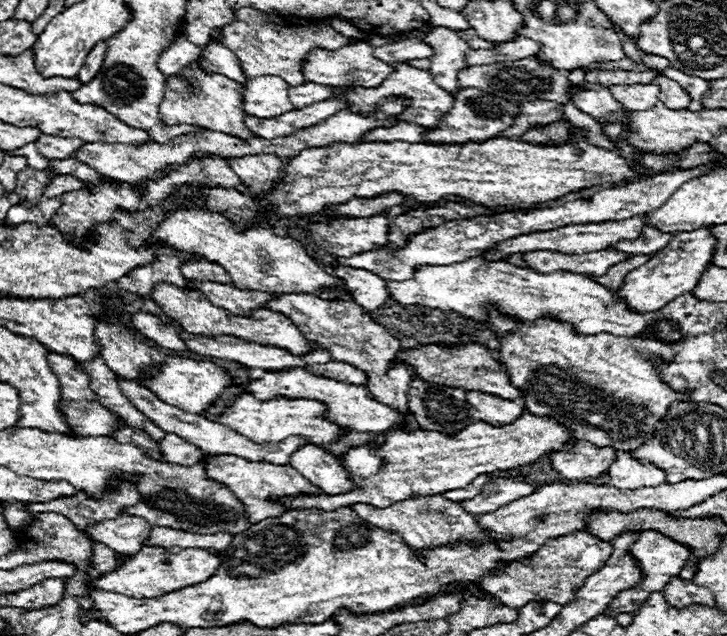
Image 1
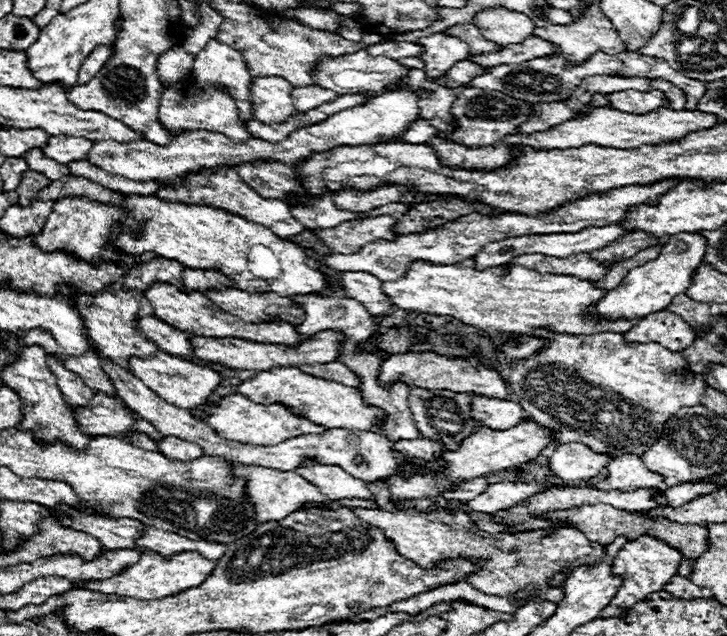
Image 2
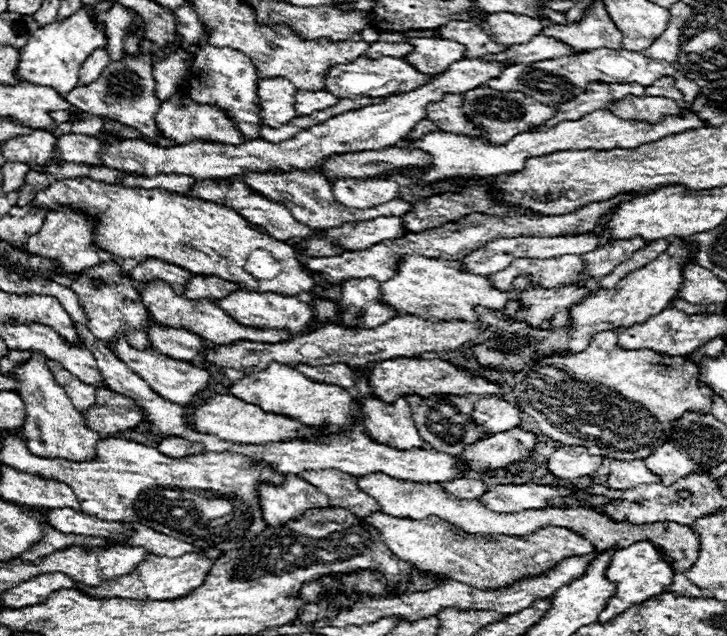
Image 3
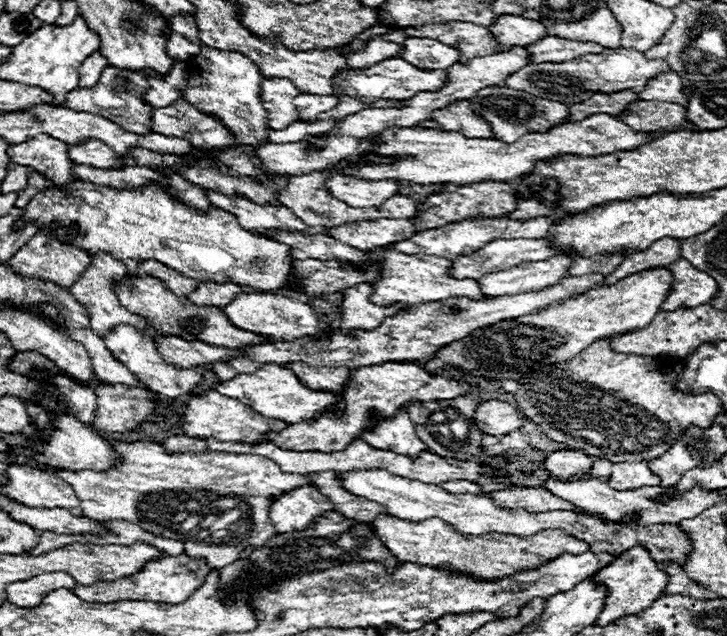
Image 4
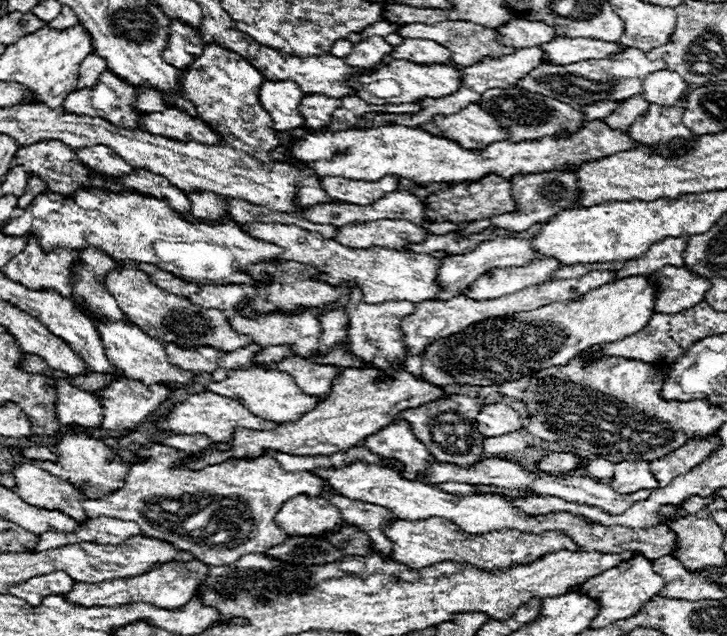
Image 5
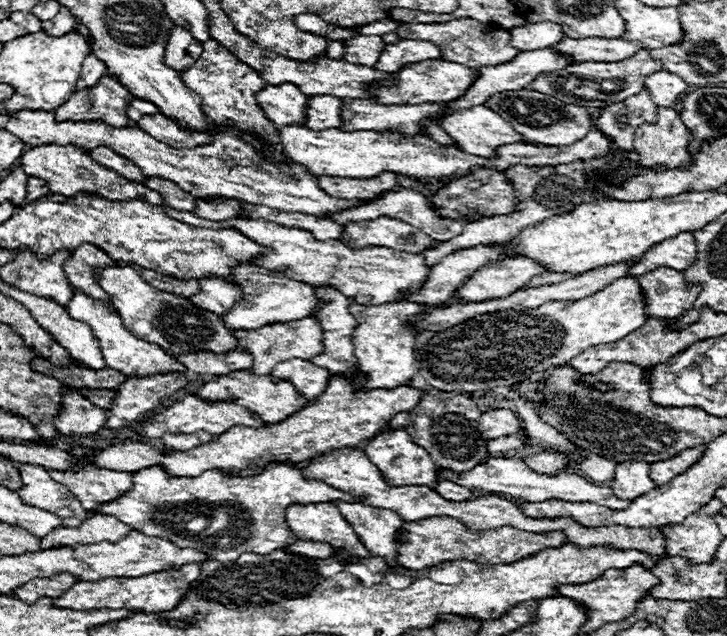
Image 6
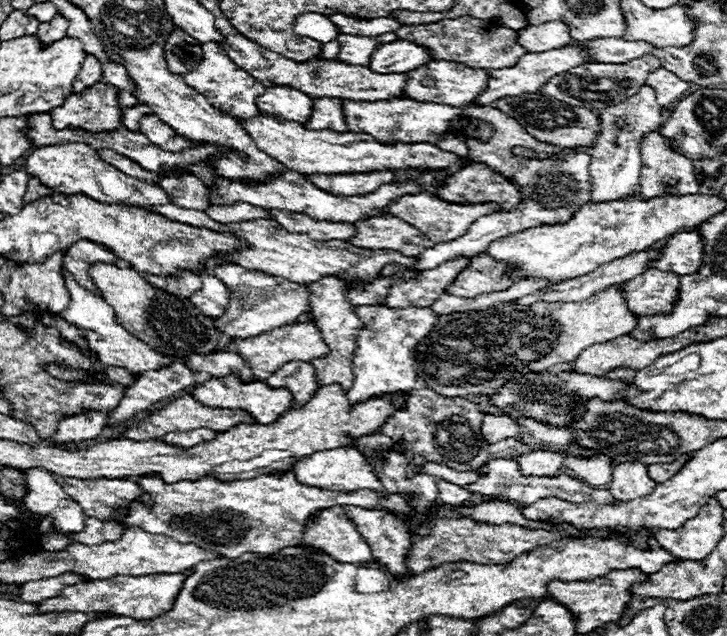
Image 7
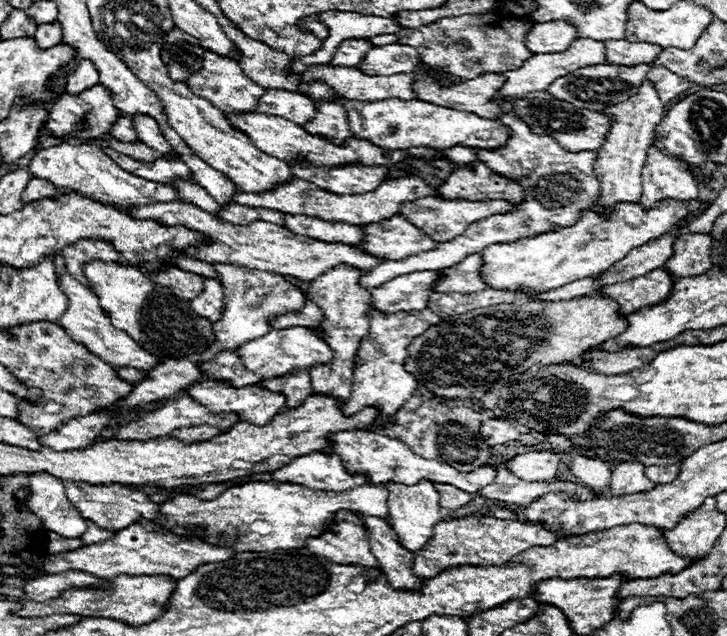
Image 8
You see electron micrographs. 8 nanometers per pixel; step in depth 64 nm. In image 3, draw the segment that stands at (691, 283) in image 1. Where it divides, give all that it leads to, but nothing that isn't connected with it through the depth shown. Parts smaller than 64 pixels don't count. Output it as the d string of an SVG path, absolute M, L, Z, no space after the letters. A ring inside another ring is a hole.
M674 238L670 242L670 250L666 254L658 256L650 266L644 266L642 270L630 272L618 286L612 290L600 288L596 294L584 298L580 304L574 304L570 308L570 326L562 328L532 328L530 322L506 322L502 324L492 338L486 338L482 342L468 342L462 346L466 358L474 358L480 368L492 368L498 372L520 372L524 364L540 360L544 356L554 356L554 354L578 354L582 352L594 334L598 332L618 332L622 328L630 328L634 324L644 324L650 316L662 312L674 294L682 286L682 274L680 274L680 264L690 262L690 252L694 252L694 246L688 248L682 244L680 238Z

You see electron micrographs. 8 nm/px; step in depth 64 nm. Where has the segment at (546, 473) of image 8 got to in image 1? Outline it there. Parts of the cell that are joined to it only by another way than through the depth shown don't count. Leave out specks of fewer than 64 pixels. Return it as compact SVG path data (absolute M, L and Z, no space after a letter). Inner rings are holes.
M578 440L570 450L550 452L550 460L556 472L568 480L582 480L600 476L614 462L616 452L610 448L596 448L590 442Z

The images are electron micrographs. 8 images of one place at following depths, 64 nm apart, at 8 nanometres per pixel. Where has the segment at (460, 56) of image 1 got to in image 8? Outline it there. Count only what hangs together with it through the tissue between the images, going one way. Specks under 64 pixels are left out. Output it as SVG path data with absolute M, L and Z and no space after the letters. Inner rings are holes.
M390 44L382 48L372 48L356 68L368 76L390 76L400 72L414 72L420 64L422 62L414 48Z

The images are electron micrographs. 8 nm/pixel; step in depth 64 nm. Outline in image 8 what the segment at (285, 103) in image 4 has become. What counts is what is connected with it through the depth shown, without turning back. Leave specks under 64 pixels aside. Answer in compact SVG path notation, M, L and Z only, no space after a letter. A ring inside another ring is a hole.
M268 88L264 92L264 96L260 96L258 110L262 114L278 114L280 118L298 122L300 126L310 122L316 114L316 106L314 106L314 102L310 102L310 98L306 98L298 92L274 90L274 88Z

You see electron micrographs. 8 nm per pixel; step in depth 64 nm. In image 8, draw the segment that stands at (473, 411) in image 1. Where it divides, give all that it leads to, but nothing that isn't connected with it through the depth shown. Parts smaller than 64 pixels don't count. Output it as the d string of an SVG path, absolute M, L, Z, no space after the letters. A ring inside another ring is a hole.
M504 418L486 420L480 428L480 434L482 434L486 446L490 446L490 448L498 446L498 444L508 444L508 442L520 438L514 424L510 420L504 420Z

